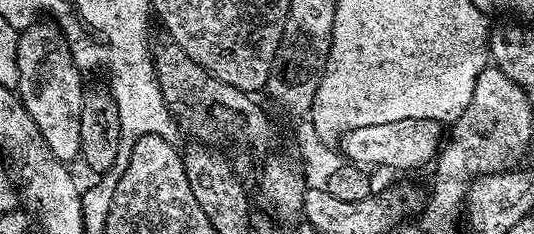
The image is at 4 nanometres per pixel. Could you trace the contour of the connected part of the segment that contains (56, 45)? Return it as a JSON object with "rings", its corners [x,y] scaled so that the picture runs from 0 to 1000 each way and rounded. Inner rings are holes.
{"rings":[[[69,94],[36,141],[30,179],[30,333],[34,346],[34,406],[45,440],[45,462],[64,504],[71,556],[82,594],[82,620],[99,650],[109,679],[122,692],[139,688],[150,658],[150,491],[154,487],[154,436],[161,389],[155,359],[154,312],[139,252],[137,226],[129,222],[125,184],[107,107],[97,94]]]}

